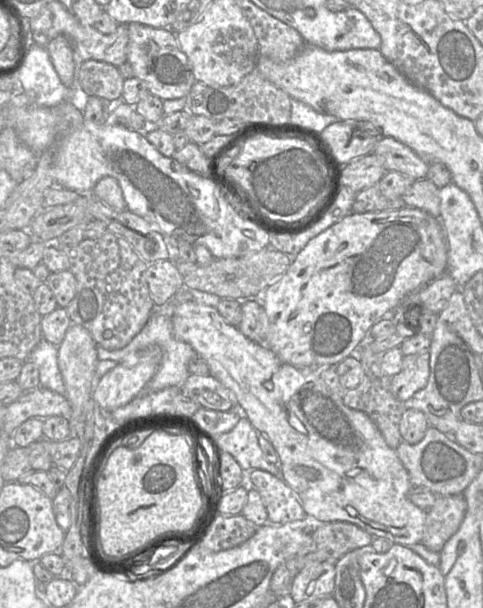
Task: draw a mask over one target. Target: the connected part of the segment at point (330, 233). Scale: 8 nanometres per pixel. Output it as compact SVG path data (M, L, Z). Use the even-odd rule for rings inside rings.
M405 206L401 209L384 210L364 213L350 213L341 221L333 224L314 238L298 253L288 269L276 280L272 281L260 295L268 319L269 331L265 345L271 349L284 363L303 369L322 369L335 367L368 340L371 327L382 317L388 317L395 306L407 295L421 289L429 282L446 273L447 268L447 238L440 220L426 211Z

